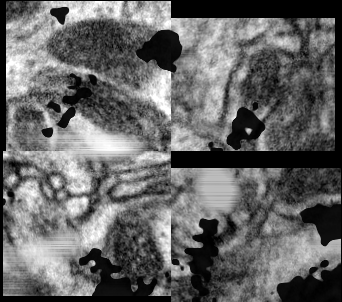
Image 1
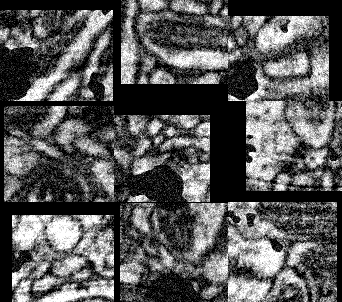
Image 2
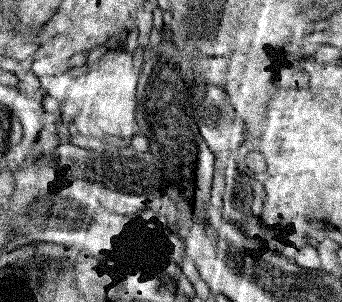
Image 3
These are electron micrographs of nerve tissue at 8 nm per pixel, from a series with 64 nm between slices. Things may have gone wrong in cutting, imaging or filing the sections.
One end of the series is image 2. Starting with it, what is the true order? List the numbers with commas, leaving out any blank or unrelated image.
2, 3, 1

